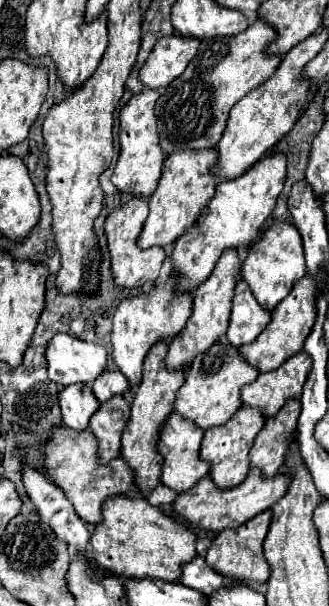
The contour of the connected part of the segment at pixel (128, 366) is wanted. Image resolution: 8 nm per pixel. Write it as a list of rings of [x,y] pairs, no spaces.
[[[168,281],[156,285],[150,295],[138,295],[118,305],[112,329],[112,359],[118,369],[126,375],[130,389],[136,389],[140,385],[142,363],[152,345],[156,345],[160,339],[172,339],[174,335],[178,335],[188,323],[190,313],[192,297],[168,297]]]

